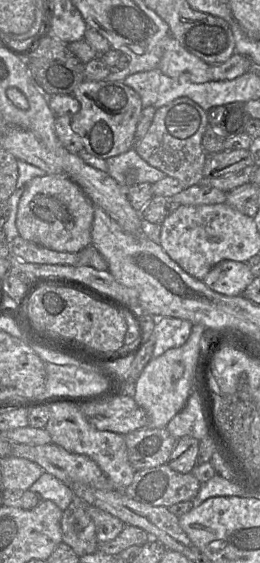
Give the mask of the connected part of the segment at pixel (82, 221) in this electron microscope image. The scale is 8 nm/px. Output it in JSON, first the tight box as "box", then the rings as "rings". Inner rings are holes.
{"box":[16,174,94,253],"rings":[[[66,174],[35,177],[26,184],[19,201],[16,227],[19,236],[47,249],[77,253],[91,244],[94,205]]]}

